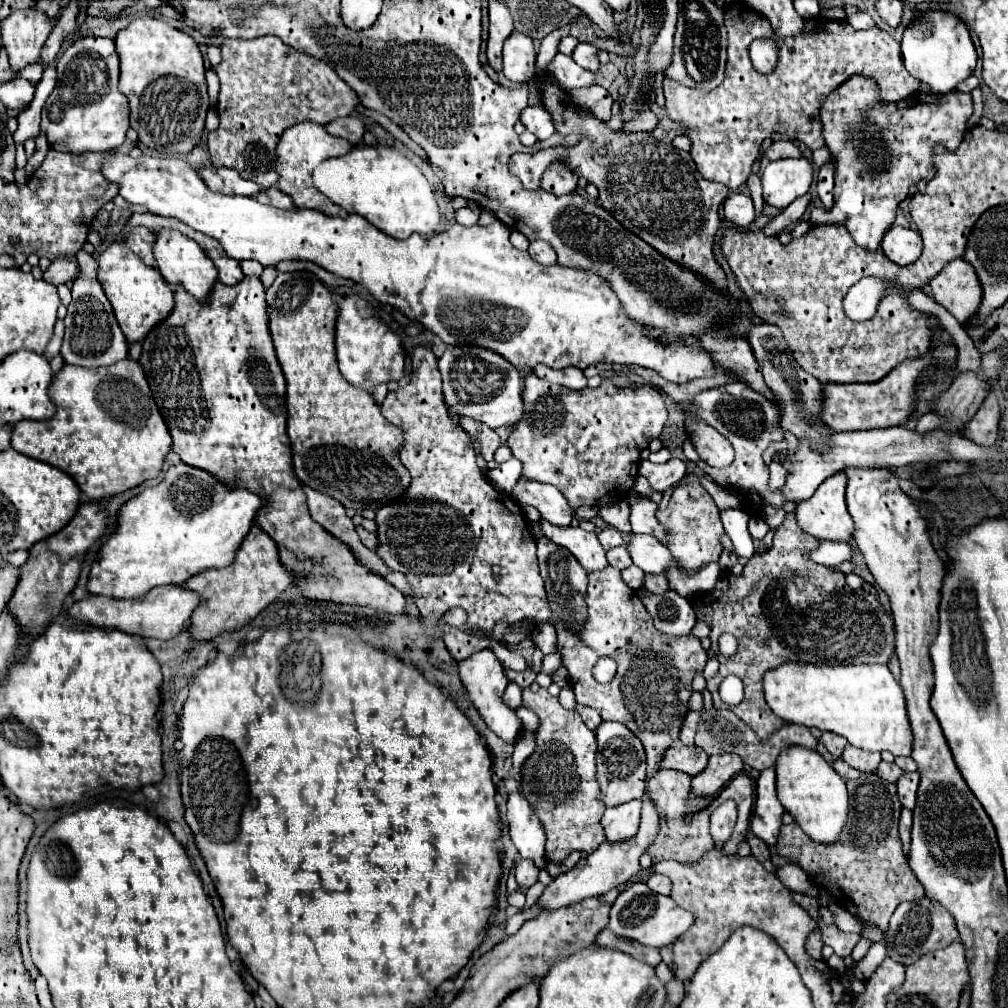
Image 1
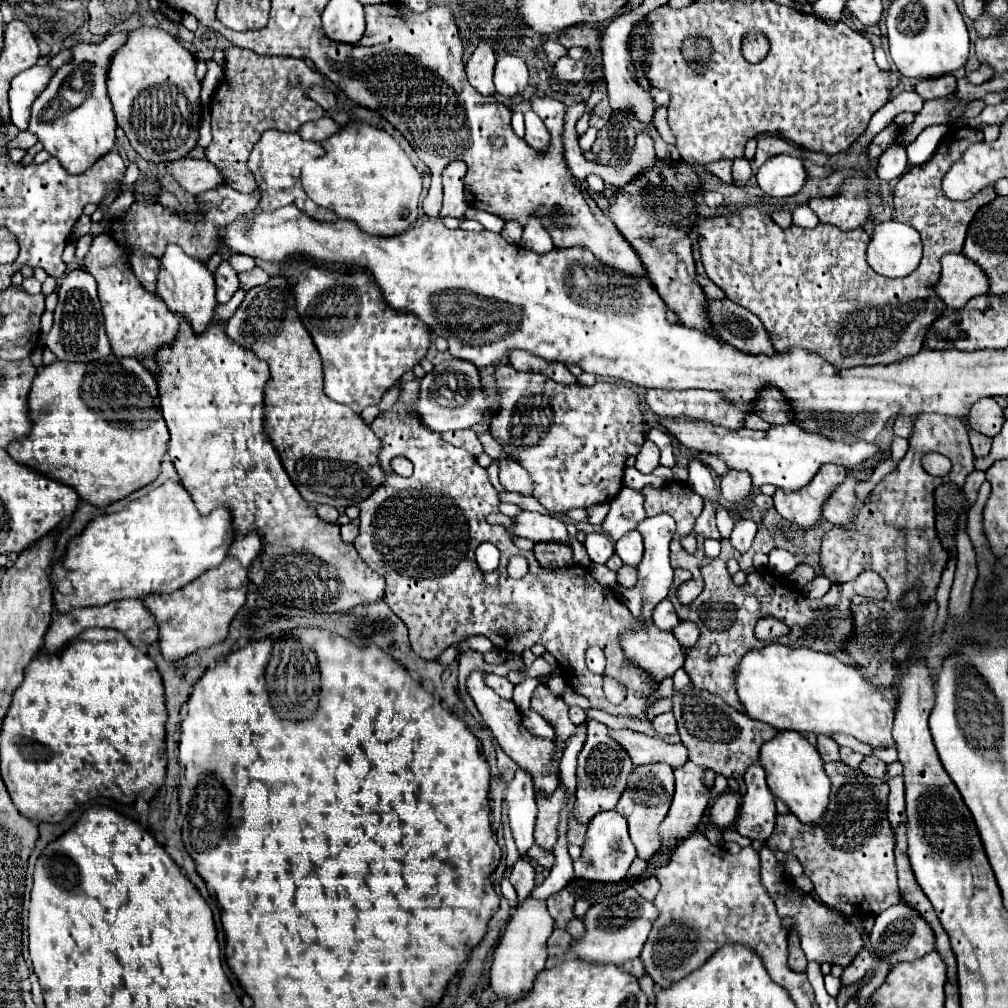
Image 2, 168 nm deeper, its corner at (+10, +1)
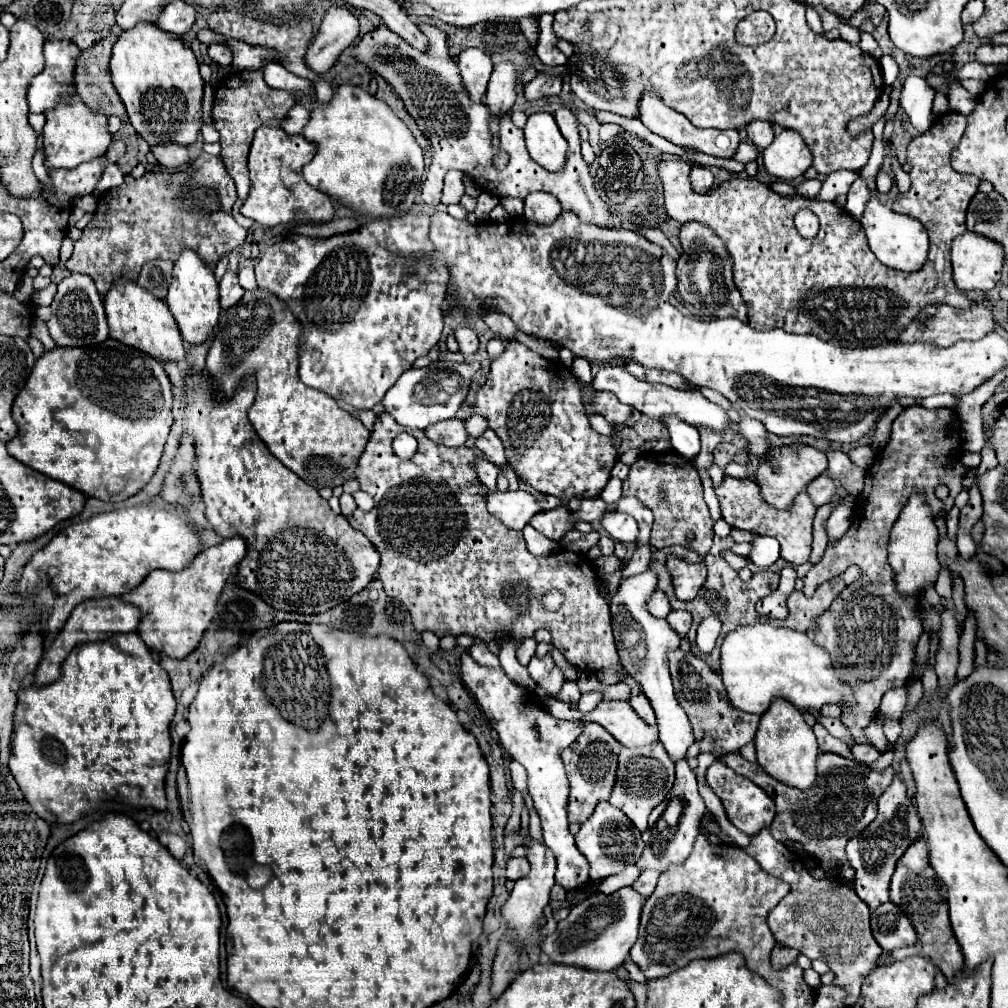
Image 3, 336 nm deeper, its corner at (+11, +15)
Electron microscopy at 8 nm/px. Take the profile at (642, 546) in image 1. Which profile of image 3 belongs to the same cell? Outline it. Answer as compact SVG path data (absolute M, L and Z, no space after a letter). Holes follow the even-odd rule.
M608 512L608 516L602 518L604 530L618 542L630 544L638 540L638 524L632 516L624 516L618 512Z

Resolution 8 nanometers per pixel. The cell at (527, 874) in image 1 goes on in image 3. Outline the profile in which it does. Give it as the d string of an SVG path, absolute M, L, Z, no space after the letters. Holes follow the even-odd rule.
M522 856L522 858L510 858L510 860L508 860L506 878L518 880L518 878L524 878L528 872L530 872L530 862L528 862L526 856Z

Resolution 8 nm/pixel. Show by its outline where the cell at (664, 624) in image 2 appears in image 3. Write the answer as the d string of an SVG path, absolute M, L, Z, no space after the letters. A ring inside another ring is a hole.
M656 590L652 594L652 598L648 600L648 612L652 612L652 616L656 618L666 618L670 614L670 602L666 598L666 594L662 590Z

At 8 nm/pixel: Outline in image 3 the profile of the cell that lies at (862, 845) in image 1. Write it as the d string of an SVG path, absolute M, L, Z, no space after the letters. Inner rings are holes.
M822 752L818 756L818 780L814 794L814 788L812 792L796 792L796 788L774 780L758 764L744 760L740 754L728 754L720 760L740 776L750 778L772 796L772 800L776 802L776 818L770 826L770 832L776 840L780 840L782 844L788 840L802 844L804 852L818 860L828 878L832 878L832 874L838 874L842 878L842 884L850 884L854 880L854 868L846 858L844 846L852 836L864 832L864 828L868 828L876 818L878 798L890 786L896 772L892 766L886 770L872 770L856 760Z

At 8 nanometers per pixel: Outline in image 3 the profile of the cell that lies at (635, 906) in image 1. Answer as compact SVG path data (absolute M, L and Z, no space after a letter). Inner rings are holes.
M624 886L612 894L596 892L576 904L566 920L558 922L558 930L544 938L542 950L552 962L582 966L588 970L614 970L626 960L638 938L638 924L644 904L644 896L640 896L632 886Z

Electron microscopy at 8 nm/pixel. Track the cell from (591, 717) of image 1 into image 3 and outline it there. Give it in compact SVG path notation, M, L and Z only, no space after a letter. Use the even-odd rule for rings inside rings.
M566 682L560 690L560 696L558 696L562 702L568 702L568 704L576 704L580 700L580 690L576 686L576 682Z

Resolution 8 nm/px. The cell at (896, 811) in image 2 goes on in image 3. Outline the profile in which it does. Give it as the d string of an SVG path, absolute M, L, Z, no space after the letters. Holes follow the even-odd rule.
M894 774L890 788L884 790L884 794L878 800L876 820L860 836L850 838L846 844L848 860L856 870L854 890L860 896L860 900L868 904L870 910L876 910L880 904L888 902L888 886L890 886L890 876L894 872L896 860L900 860L904 848L908 848L908 844L912 844L912 840L920 836L920 828L922 824L912 800L906 794L906 786L900 780L900 776Z

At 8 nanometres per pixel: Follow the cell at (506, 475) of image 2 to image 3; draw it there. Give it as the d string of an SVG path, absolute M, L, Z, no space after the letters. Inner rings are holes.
M486 430L486 432L476 440L476 448L484 454L486 460L490 460L492 464L496 464L498 468L508 466L508 460L506 460L506 454L504 454L502 440L496 436L496 432Z

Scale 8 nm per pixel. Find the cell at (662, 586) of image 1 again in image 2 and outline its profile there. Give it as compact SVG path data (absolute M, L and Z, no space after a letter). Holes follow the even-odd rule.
M623 566L617 572L617 582L623 584L623 586L635 586L635 582L637 582L637 570L631 568L631 566Z

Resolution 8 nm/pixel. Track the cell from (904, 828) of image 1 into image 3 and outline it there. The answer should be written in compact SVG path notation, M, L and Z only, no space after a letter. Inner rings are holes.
M920 836L902 854L890 882L890 900L898 904L904 910L904 914L912 920L918 932L918 940L922 944L922 954L928 956L942 970L948 982L954 982L956 974L964 966L964 958L962 958L958 940L954 938L954 932L950 928L950 920L946 912L946 888L944 884L940 884L936 874L932 874L926 848L928 848L926 840Z

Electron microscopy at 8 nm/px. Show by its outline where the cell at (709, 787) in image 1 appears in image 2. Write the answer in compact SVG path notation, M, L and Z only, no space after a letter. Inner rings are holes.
M685 762L683 766L675 768L675 796L669 814L661 822L661 848L659 848L661 852L673 852L697 828L711 796L711 790L705 788L705 784L701 782L703 772L705 768L699 768L693 762Z

